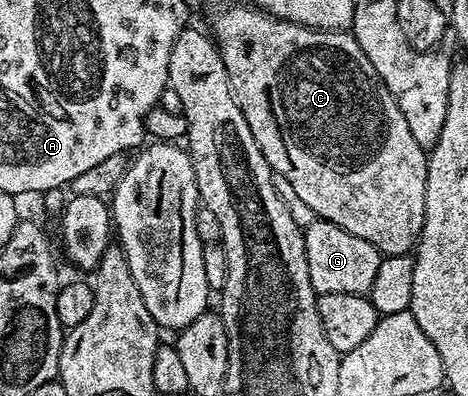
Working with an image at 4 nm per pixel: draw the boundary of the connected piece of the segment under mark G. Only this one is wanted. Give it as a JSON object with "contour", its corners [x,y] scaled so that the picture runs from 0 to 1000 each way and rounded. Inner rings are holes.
{"contour":[[[677,553],[647,578],[652,604],[652,654],[660,664],[660,715],[669,715],[675,742],[763,740],[784,745],[806,697],[814,641],[797,614],[746,593],[712,563]]]}

